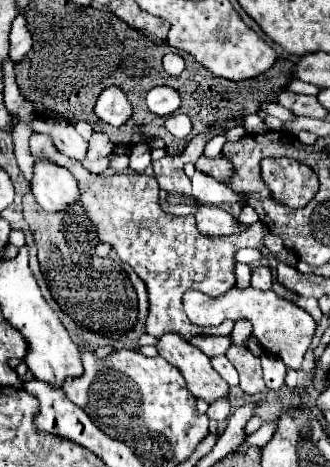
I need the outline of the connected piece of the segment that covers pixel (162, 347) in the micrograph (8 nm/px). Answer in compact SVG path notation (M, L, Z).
M178 333L162 335L156 343L156 349L158 355L162 355L182 373L194 397L204 399L208 403L220 397L228 397L230 387L226 385L226 381L222 381L222 377L218 377L210 359L198 347L182 339Z

